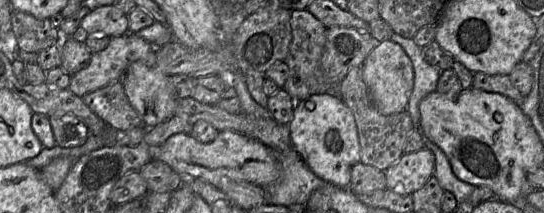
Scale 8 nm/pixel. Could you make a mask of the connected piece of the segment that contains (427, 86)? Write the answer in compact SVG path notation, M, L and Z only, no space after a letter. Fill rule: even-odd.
M393 33L390 40L398 43L404 49L413 64L414 86L406 110L414 127L419 128L419 104L428 94L436 91L441 70L427 63L422 54L422 47L419 47L412 38Z

